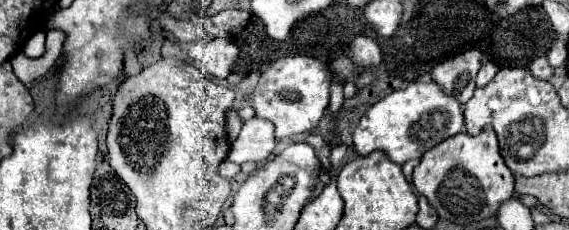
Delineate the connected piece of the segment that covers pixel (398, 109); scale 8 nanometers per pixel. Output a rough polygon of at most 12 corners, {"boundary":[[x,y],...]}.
{"boundary":[[433,80],[375,102],[357,154],[397,164],[463,130],[463,106]]}

